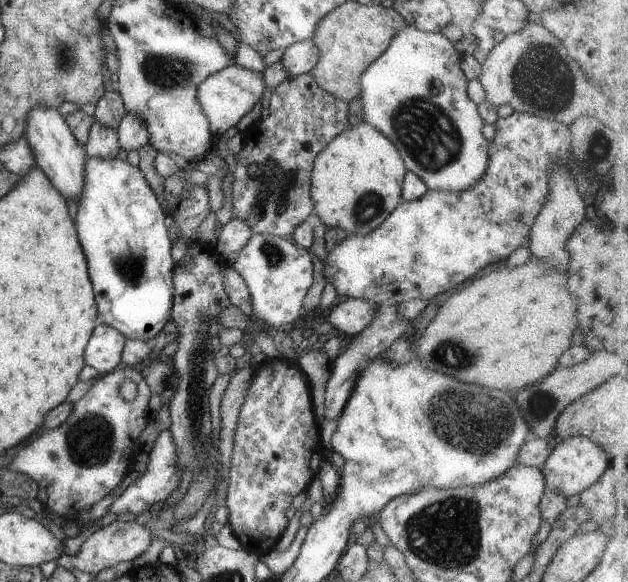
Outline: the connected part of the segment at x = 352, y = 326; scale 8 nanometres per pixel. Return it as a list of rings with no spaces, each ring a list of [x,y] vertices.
[[[349,297],[331,308],[327,320],[343,336],[351,337],[370,324],[377,304],[363,298]]]

